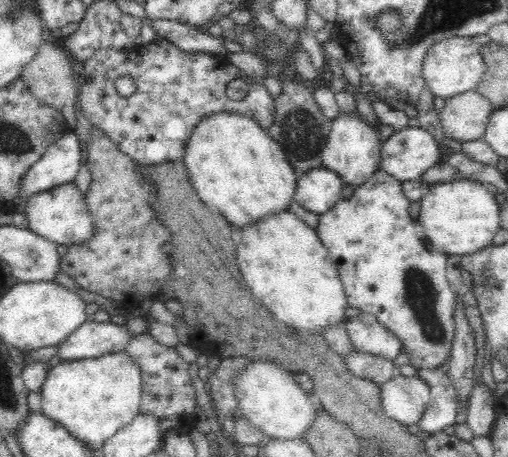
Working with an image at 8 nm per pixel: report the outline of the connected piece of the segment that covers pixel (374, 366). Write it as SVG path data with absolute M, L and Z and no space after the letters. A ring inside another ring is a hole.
M354 351L350 356L344 357L344 361L354 376L378 385L387 383L398 372L393 361L380 355Z

